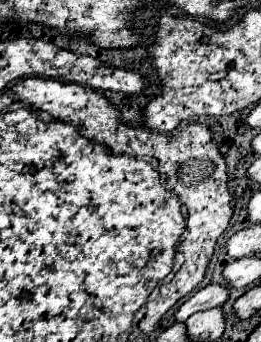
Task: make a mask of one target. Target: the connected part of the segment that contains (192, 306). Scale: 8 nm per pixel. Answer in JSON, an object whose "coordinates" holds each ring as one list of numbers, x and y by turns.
{"coordinates":[[210,284,202,290,198,290,196,294,192,294,176,312,176,320,178,322,186,322,186,318,190,318,196,312,208,310,208,308,216,308,222,306,230,296,230,290,226,286,220,284]]}

